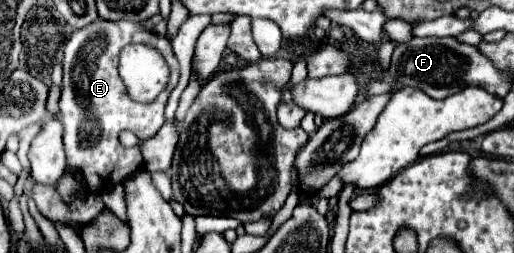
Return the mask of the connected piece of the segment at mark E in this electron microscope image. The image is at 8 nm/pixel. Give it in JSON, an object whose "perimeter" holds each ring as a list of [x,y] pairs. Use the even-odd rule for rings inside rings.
{"perimeter":[[[96,19],[88,27],[82,27],[72,33],[64,47],[64,77],[62,77],[62,97],[60,97],[60,119],[64,127],[64,147],[68,165],[82,171],[82,177],[90,189],[90,193],[98,193],[114,183],[122,183],[132,171],[144,165],[140,145],[130,149],[122,147],[118,141],[120,131],[132,131],[140,141],[154,137],[164,125],[164,107],[168,103],[170,91],[176,87],[180,77],[180,67],[174,57],[172,45],[166,37],[158,37],[154,31],[142,27],[140,21],[108,21]],[[128,43],[152,43],[152,47],[160,47],[164,59],[170,65],[170,83],[158,95],[156,103],[132,103],[128,93],[124,91],[124,83],[120,83],[120,75],[116,71],[118,55],[122,47]]]}

